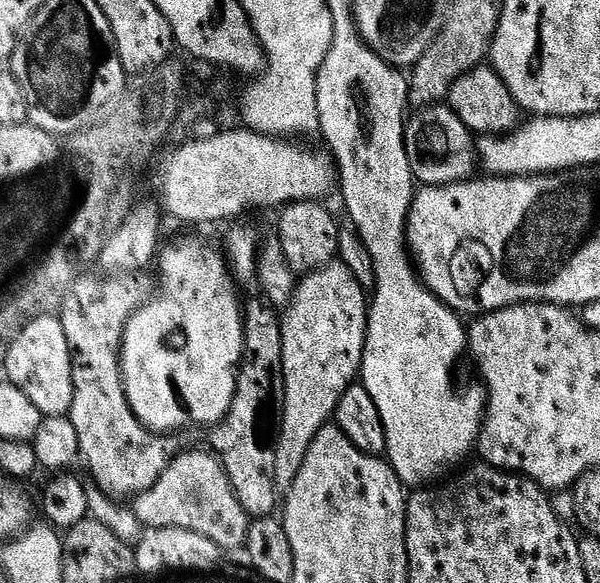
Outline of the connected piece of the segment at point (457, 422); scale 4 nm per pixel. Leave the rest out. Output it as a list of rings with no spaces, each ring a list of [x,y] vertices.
[[[332,43],[329,45],[329,47],[326,49],[326,53],[323,55],[322,61],[319,63],[318,67],[318,77],[314,80],[314,98],[316,99],[316,107],[318,108],[318,124],[317,128],[319,130],[322,129],[322,137],[324,140],[326,140],[325,148],[328,150],[331,157],[334,158],[334,163],[336,166],[336,185],[337,188],[340,190],[342,188],[342,205],[344,208],[346,208],[346,213],[348,216],[350,216],[350,221],[352,224],[354,224],[354,229],[356,232],[358,232],[358,237],[360,240],[362,240],[362,245],[364,248],[366,248],[366,253],[368,256],[370,256],[370,265],[372,268],[374,268],[374,293],[372,289],[372,296],[369,298],[368,301],[368,316],[365,321],[365,328],[366,328],[366,337],[365,337],[365,344],[362,346],[362,360],[360,362],[360,383],[361,385],[366,388],[368,391],[368,395],[372,395],[372,403],[376,403],[376,411],[380,413],[380,423],[383,427],[383,433],[386,436],[386,451],[384,454],[385,460],[388,462],[391,469],[393,469],[394,474],[398,476],[399,482],[403,486],[409,487],[409,485],[414,485],[410,487],[422,487],[425,486],[427,483],[434,483],[439,480],[437,479],[438,476],[441,475],[442,472],[445,471],[446,468],[449,467],[450,464],[453,463],[453,461],[458,461],[461,459],[462,456],[465,455],[466,452],[473,450],[476,445],[476,438],[478,435],[478,430],[484,420],[484,414],[486,412],[486,402],[488,400],[488,394],[483,388],[481,384],[474,385],[471,387],[471,389],[466,389],[461,393],[460,390],[457,389],[456,386],[454,386],[454,368],[458,365],[458,360],[461,359],[462,353],[463,357],[464,354],[467,352],[468,349],[468,333],[467,330],[464,328],[462,329],[462,321],[463,318],[459,316],[459,314],[455,313],[453,309],[449,309],[449,307],[444,304],[443,301],[440,300],[437,295],[434,293],[431,293],[429,289],[426,288],[425,285],[422,283],[421,276],[416,272],[416,266],[408,252],[408,246],[406,244],[406,217],[410,214],[410,203],[411,200],[416,192],[416,182],[414,179],[413,173],[410,172],[410,160],[408,159],[408,155],[406,154],[406,139],[404,136],[404,116],[402,117],[402,101],[404,105],[404,81],[402,78],[402,81],[400,78],[398,78],[398,73],[393,64],[390,64],[387,61],[387,58],[378,56],[377,53],[374,52],[373,49],[370,48],[369,45],[365,43],[357,43],[358,45],[338,45],[339,43]]]

